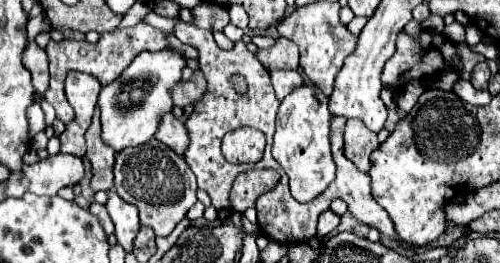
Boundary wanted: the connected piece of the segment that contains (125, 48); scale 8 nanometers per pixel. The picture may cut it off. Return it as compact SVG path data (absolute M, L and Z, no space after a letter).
M138 23L134 27L128 29L116 29L114 33L104 33L100 35L98 43L88 43L88 41L70 41L64 39L60 43L50 41L46 45L46 55L50 61L50 87L44 95L46 101L50 101L56 109L56 117L64 123L68 123L74 118L74 110L68 103L64 92L64 80L66 73L76 69L76 71L88 71L90 75L94 75L100 85L110 85L110 81L114 81L114 77L118 77L118 73L122 73L122 69L126 69L126 65L130 65L130 61L134 61L134 57L142 51L162 51L166 47L166 39L162 37L164 33L160 29L154 29L146 23Z

